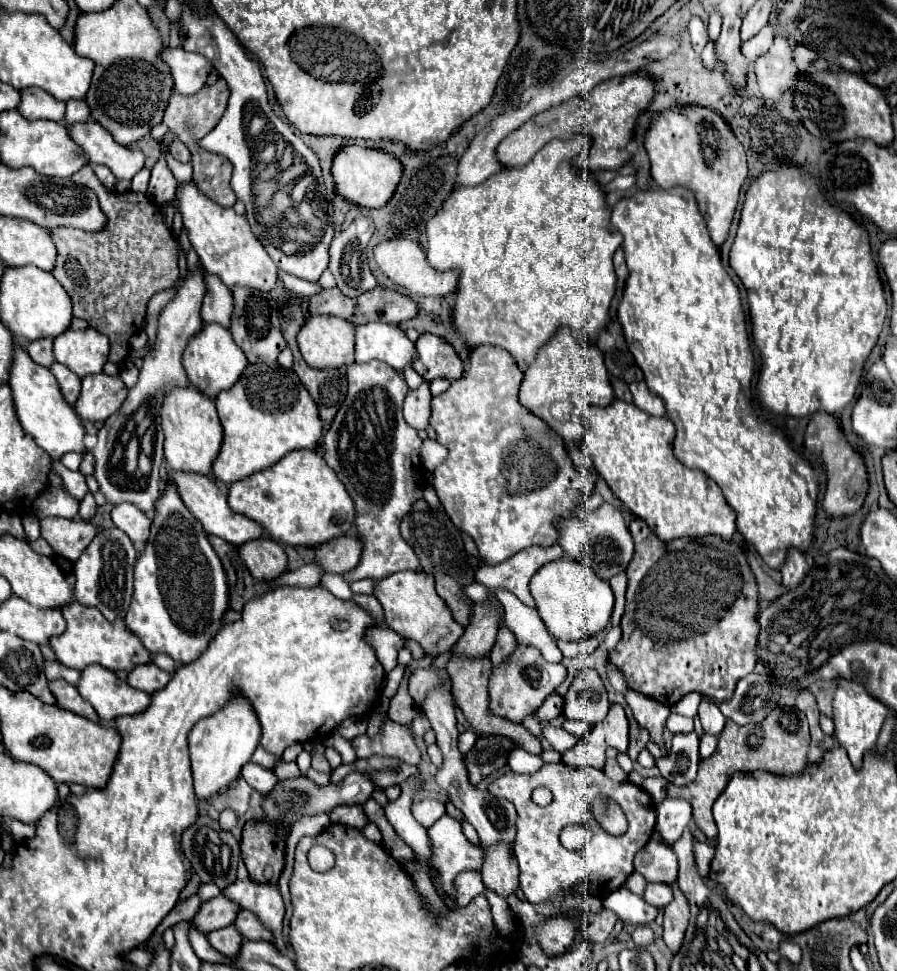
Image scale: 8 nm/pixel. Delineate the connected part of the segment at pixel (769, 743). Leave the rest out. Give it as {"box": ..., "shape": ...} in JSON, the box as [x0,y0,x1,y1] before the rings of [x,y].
{"box":[665,706,811,840],"shape":[[[795,706],[775,708],[761,724],[739,726],[733,720],[727,720],[723,732],[719,734],[717,750],[709,758],[699,762],[699,774],[697,774],[695,782],[681,786],[681,788],[667,784],[665,786],[667,794],[689,800],[697,828],[707,838],[713,840],[717,836],[717,826],[715,826],[715,820],[711,814],[711,806],[717,800],[717,796],[725,790],[731,774],[757,772],[757,770],[765,770],[771,774],[799,774],[799,772],[803,772],[803,768],[807,764],[809,742],[811,742],[811,738],[809,738],[807,718]]]}

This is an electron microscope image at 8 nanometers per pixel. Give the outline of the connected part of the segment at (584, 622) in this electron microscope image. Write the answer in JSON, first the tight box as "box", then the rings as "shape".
{"box":[531,558,613,642],"shape":[[[571,558],[549,562],[537,570],[531,578],[531,594],[541,620],[557,640],[581,642],[589,636],[597,636],[605,630],[613,612],[613,592],[609,582],[597,578],[589,566]]]}

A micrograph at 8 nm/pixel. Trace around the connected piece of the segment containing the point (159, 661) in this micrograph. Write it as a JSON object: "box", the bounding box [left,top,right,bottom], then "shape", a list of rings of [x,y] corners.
{"box":[153,654,177,674],"shape":[[[155,654],[153,656],[153,664],[157,664],[163,670],[167,670],[169,674],[175,674],[175,670],[177,670],[177,664],[167,654]]]}

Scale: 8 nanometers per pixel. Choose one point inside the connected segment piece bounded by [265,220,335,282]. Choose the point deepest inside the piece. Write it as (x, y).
(309, 266)

